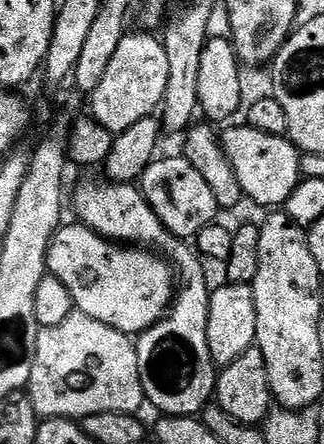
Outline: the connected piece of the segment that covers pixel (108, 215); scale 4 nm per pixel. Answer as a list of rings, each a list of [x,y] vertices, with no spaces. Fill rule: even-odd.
[[[110,182],[109,187],[96,187],[93,183],[85,183],[77,192],[73,195],[73,203],[71,199],[71,211],[73,211],[78,220],[84,226],[90,227],[95,233],[99,233],[104,239],[112,239],[122,245],[140,245],[145,249],[152,249],[154,252],[160,253],[168,262],[171,264],[175,272],[175,298],[172,307],[169,308],[165,318],[160,319],[155,326],[149,327],[147,330],[141,332],[140,335],[136,336],[135,342],[137,344],[137,356],[139,357],[139,377],[143,381],[143,389],[145,390],[145,397],[148,406],[151,408],[158,407],[161,410],[160,414],[165,417],[197,417],[204,412],[205,408],[210,406],[211,400],[214,398],[217,389],[217,376],[219,374],[219,368],[214,363],[211,357],[211,349],[207,349],[207,317],[209,316],[209,296],[211,294],[211,286],[205,280],[205,267],[206,264],[203,262],[202,256],[198,254],[196,250],[186,240],[176,239],[166,227],[161,224],[159,217],[155,217],[155,213],[151,209],[151,205],[147,205],[145,196],[141,194],[140,190],[133,183],[114,183]]]

